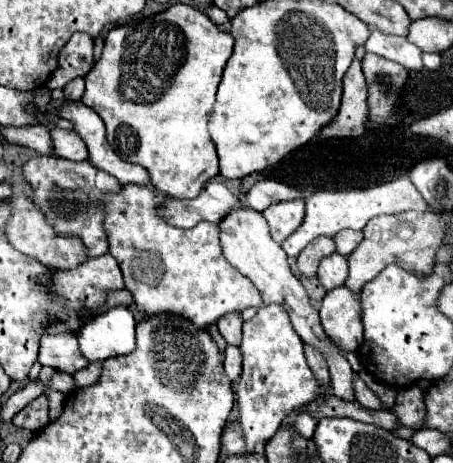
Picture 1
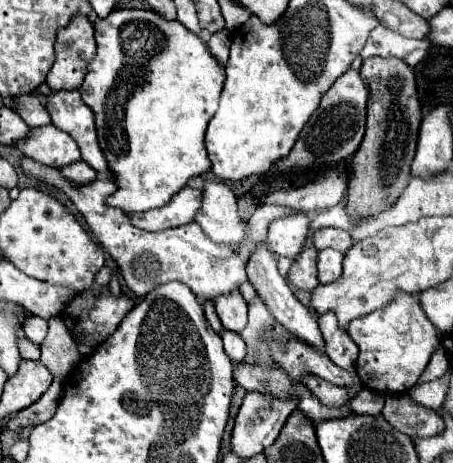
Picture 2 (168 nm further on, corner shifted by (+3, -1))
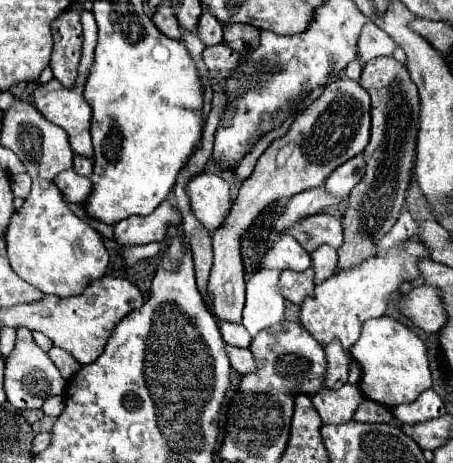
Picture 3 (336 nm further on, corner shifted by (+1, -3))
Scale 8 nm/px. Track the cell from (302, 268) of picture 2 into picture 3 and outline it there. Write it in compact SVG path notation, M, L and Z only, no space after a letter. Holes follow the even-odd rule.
M307 268L303 272L293 272L293 270L285 270L281 272L281 292L287 300L301 304L305 296L311 296L315 290L315 272L313 268Z

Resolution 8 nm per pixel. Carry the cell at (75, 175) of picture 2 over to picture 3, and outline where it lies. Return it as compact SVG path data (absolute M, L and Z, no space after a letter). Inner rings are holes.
M75 156L75 166L73 166L73 170L75 170L77 174L81 174L81 176L91 176L91 172L93 172L93 162L87 160L87 158Z

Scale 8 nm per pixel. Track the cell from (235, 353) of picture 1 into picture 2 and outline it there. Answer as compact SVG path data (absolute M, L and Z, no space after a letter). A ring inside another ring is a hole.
M221 330L221 338L225 344L225 352L233 362L243 362L245 360L245 342L241 338L241 334L237 332L229 332L229 330Z

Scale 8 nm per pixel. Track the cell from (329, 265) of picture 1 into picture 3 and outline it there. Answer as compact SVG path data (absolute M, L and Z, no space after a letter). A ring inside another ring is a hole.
M319 246L313 254L313 268L315 268L315 284L325 282L337 272L337 250L331 246Z

